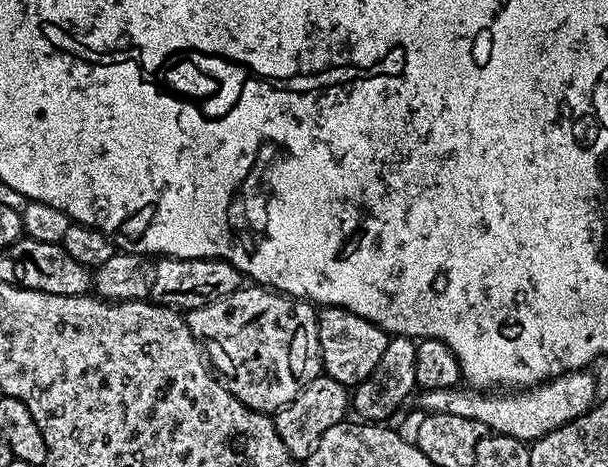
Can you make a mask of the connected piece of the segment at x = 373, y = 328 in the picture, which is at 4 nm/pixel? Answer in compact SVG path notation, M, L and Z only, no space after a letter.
M322 306L317 313L322 372L347 386L362 384L374 373L376 366L380 366L384 346L388 346L391 337L380 326L368 318L360 318L360 314L352 310Z

